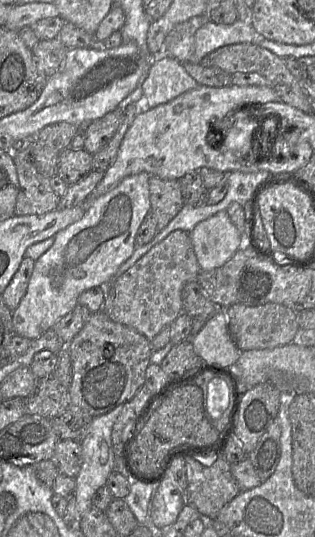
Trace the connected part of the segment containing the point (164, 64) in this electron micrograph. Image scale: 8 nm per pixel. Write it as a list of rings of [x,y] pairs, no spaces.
[[[170,55],[155,56],[155,62],[142,83],[140,111],[168,103],[198,86],[184,69],[183,63]]]

